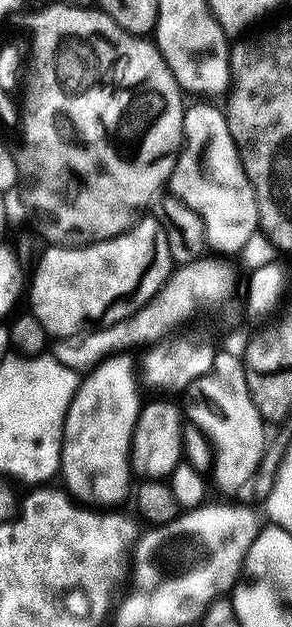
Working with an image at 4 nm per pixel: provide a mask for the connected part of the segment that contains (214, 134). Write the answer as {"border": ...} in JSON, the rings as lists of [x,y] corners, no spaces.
{"border":[[[209,101],[195,102],[195,106],[187,105],[184,109],[182,150],[172,168],[168,190],[200,216],[207,247],[219,255],[230,256],[226,254],[236,253],[249,244],[254,233],[259,233],[256,196],[228,132],[225,113],[219,107],[217,110],[209,106]]]}

